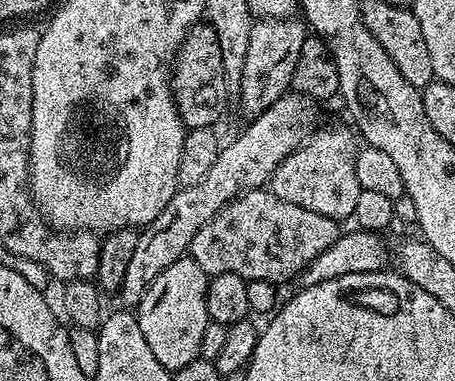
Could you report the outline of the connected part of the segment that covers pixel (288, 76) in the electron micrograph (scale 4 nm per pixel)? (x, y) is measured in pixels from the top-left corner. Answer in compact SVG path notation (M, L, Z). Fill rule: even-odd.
M259 18L252 23L249 50L245 53L245 70L241 74L237 97L239 108L247 118L259 116L269 110L269 106L273 106L277 98L287 95L293 78L293 66L297 66L297 54L301 54L301 42L305 42L307 35L308 29L299 18Z

